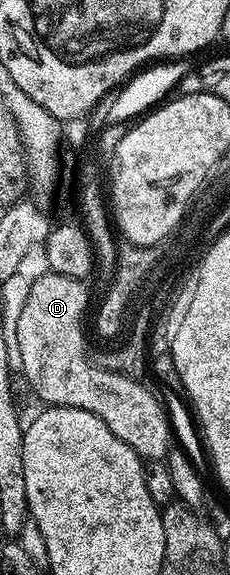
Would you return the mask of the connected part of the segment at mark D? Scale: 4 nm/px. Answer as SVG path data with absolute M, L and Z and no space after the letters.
M45 273L30 287L30 292L26 295L26 300L20 303L20 317L18 318L18 328L16 329L16 337L18 338L18 346L16 348L16 359L22 362L22 375L30 382L30 387L43 399L43 404L51 407L75 407L76 409L84 409L88 413L92 413L96 417L100 417L100 421L104 421L104 425L108 425L108 429L112 433L116 433L116 437L120 437L120 441L124 441L124 445L128 445L137 454L139 459L143 461L162 461L169 456L172 450L172 432L170 429L170 416L167 415L165 406L157 394L154 395L145 387L145 382L135 381L128 378L127 375L118 375L115 371L105 371L104 368L90 363L86 360L86 355L82 352L82 314L86 311L86 283L80 279L72 277L64 277L63 275L55 275L53 273Z

